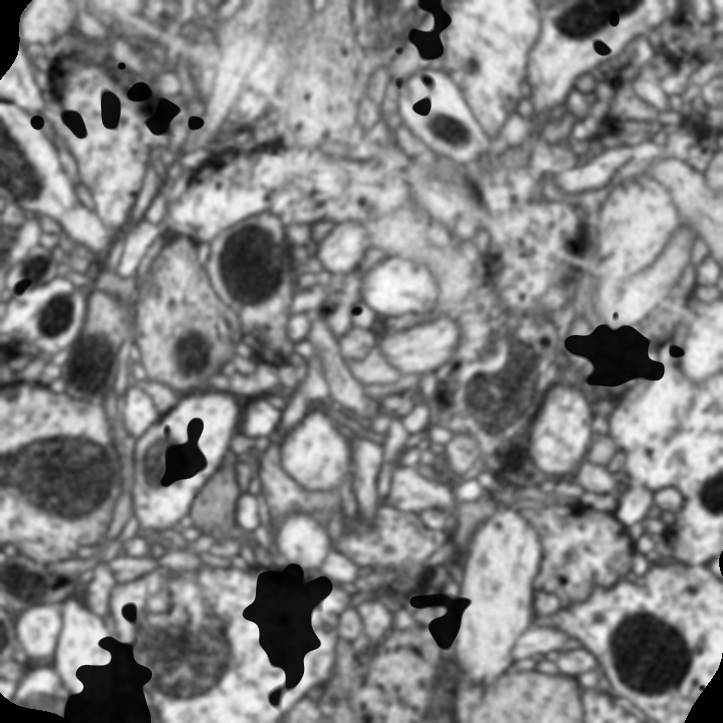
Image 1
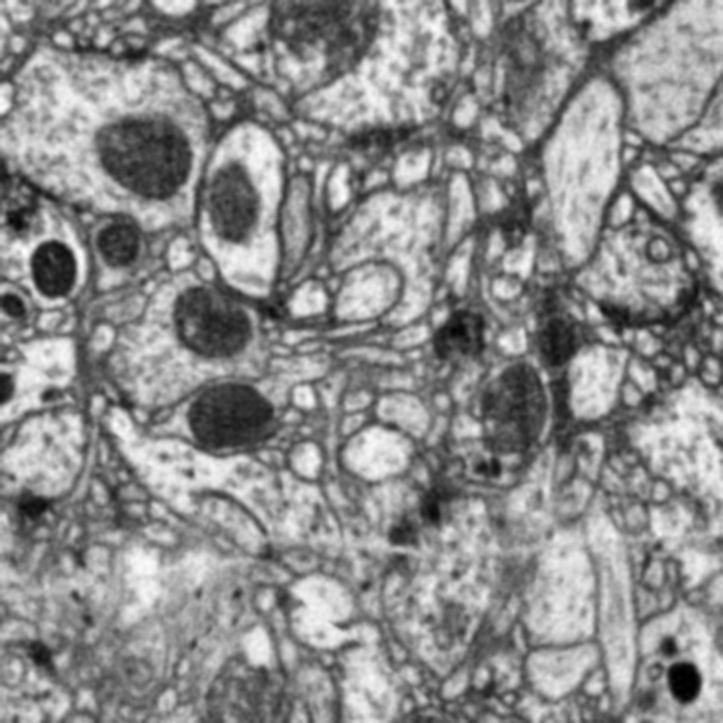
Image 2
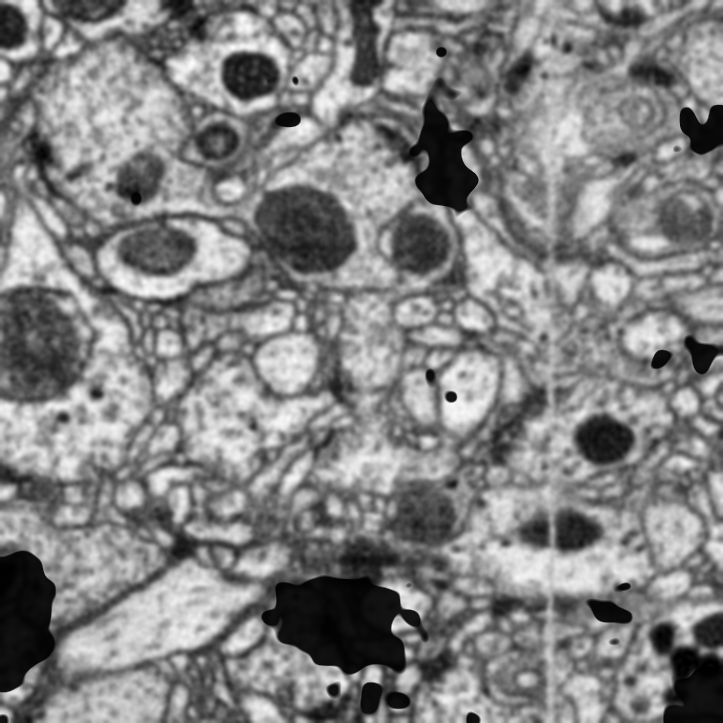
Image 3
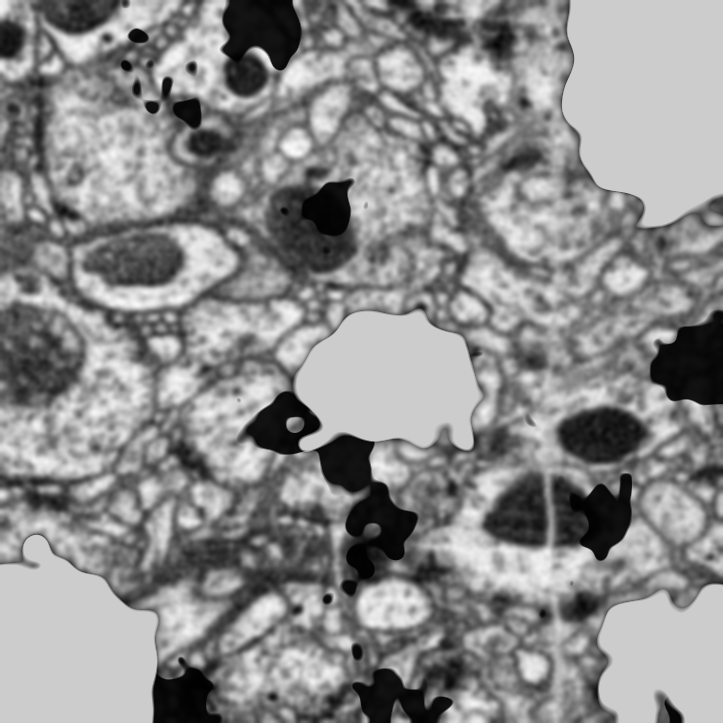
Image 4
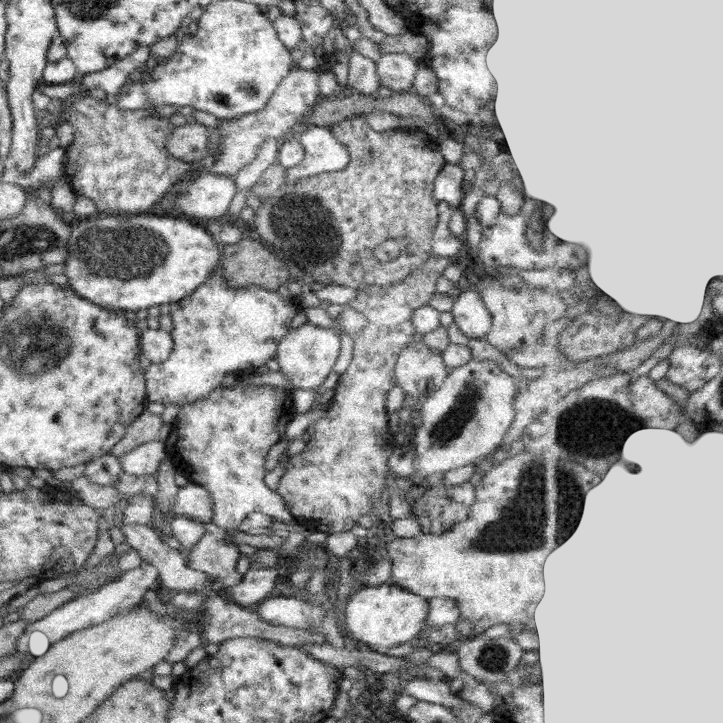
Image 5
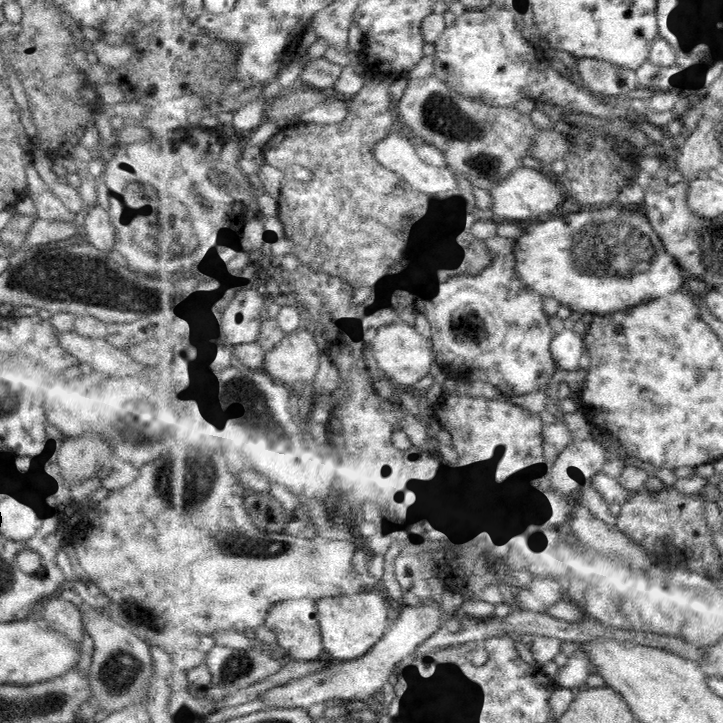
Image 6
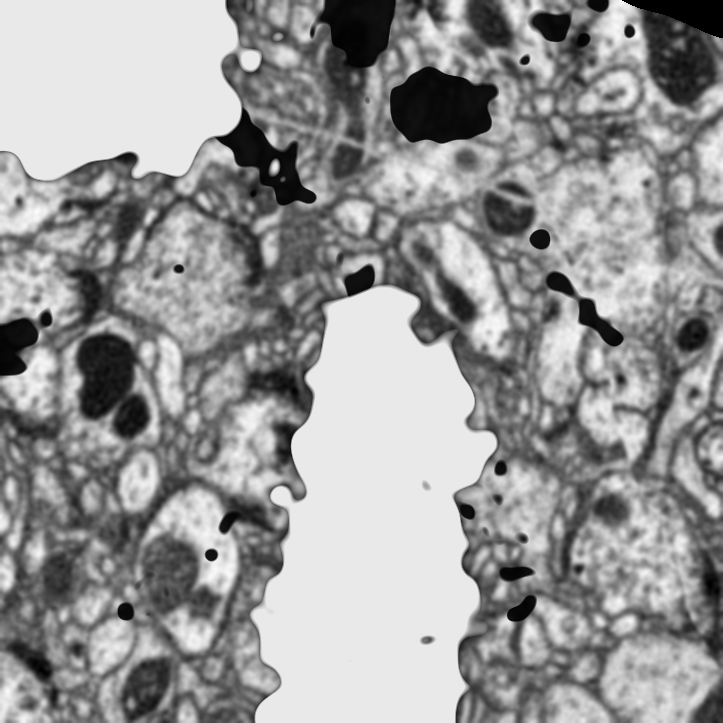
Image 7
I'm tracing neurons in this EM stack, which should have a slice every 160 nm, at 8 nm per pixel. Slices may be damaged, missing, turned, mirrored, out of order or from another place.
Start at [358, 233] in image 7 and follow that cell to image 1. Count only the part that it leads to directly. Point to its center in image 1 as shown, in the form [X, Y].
[340, 252]

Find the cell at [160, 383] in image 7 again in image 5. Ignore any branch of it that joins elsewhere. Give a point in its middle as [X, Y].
[321, 153]

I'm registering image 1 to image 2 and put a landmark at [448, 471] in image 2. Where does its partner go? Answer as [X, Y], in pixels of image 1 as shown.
[486, 308]

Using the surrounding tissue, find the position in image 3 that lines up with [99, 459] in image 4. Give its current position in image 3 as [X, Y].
[99, 453]

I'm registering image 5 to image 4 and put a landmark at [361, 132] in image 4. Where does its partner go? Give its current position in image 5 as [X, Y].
[360, 135]

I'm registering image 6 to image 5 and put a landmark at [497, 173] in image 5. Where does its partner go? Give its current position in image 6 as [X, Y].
[218, 171]

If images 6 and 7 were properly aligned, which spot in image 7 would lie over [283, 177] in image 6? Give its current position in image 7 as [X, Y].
[206, 221]

